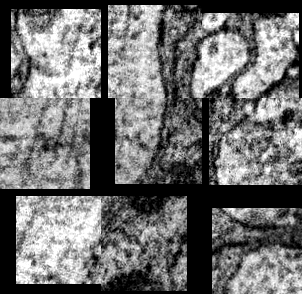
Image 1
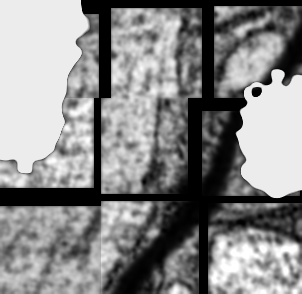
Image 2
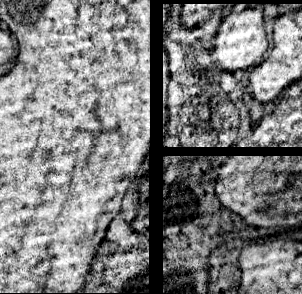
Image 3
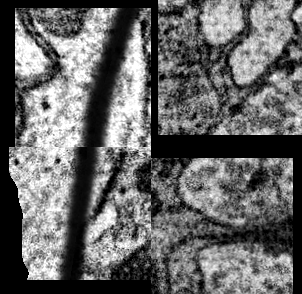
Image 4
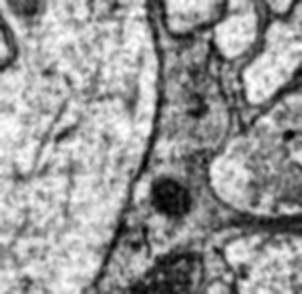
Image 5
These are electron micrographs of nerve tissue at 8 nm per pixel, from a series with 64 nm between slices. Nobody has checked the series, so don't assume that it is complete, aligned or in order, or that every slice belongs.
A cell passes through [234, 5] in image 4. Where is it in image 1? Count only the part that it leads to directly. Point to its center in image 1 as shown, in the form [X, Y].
[220, 56]

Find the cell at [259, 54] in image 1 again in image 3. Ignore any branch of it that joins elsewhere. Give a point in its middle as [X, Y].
[294, 50]

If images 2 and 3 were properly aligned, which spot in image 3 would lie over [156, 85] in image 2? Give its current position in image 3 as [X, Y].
[131, 68]

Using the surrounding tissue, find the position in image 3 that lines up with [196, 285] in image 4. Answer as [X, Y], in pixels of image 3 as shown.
[238, 286]

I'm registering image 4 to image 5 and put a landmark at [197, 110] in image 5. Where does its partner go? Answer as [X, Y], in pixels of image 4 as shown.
[185, 94]

